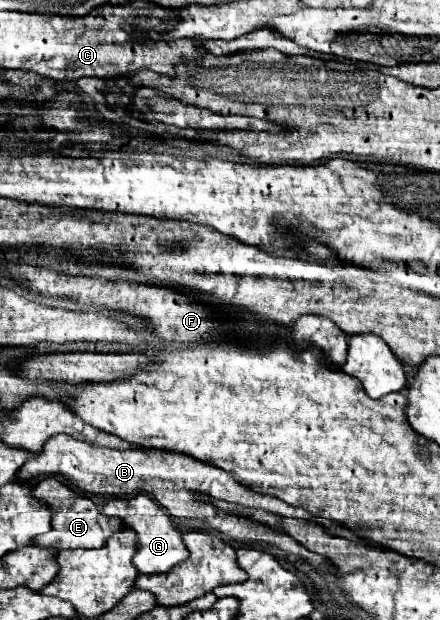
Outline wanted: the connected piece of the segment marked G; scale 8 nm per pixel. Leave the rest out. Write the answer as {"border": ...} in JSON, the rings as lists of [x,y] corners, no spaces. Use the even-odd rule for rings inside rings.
{"border":[[[137,494],[135,498],[117,498],[117,500],[109,500],[103,506],[103,514],[105,516],[115,516],[123,522],[125,528],[135,530],[137,536],[137,550],[135,550],[135,568],[141,574],[161,574],[171,570],[175,564],[183,562],[189,552],[179,536],[179,532],[173,528],[169,514],[165,510],[159,508],[159,504],[155,500],[151,500],[145,494]]]}

